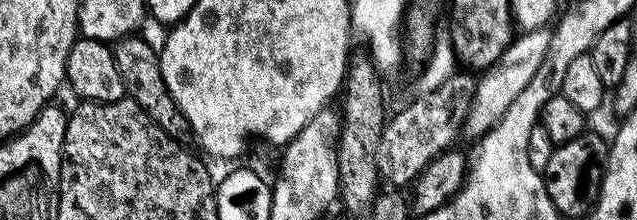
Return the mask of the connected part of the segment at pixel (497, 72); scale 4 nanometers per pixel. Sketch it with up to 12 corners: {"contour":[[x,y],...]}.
{"contour":[[523,31],[479,75],[463,125],[477,140],[547,56],[551,31]]}

